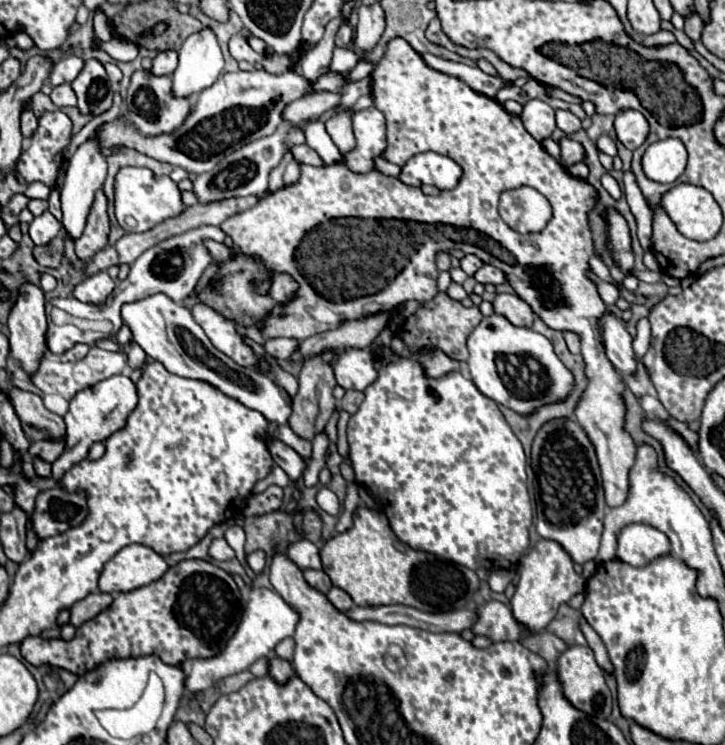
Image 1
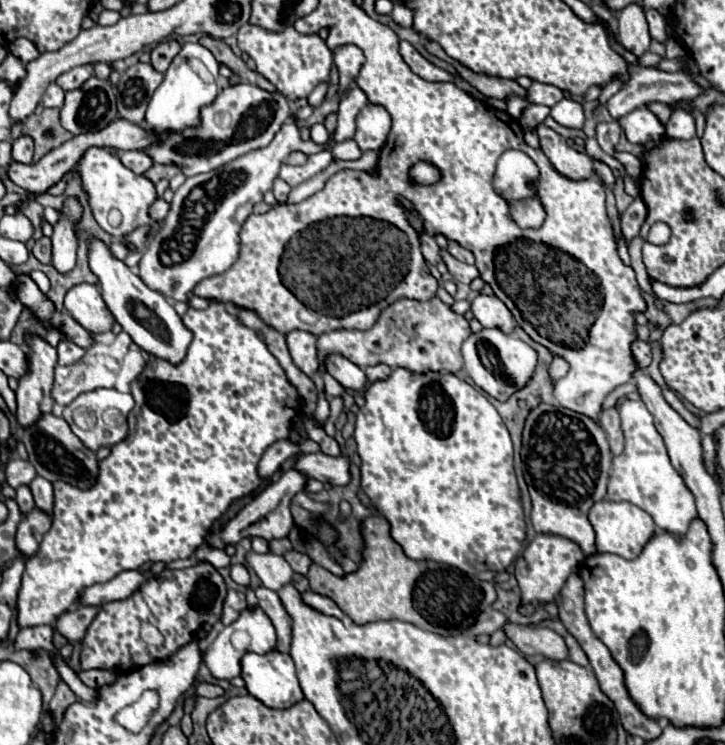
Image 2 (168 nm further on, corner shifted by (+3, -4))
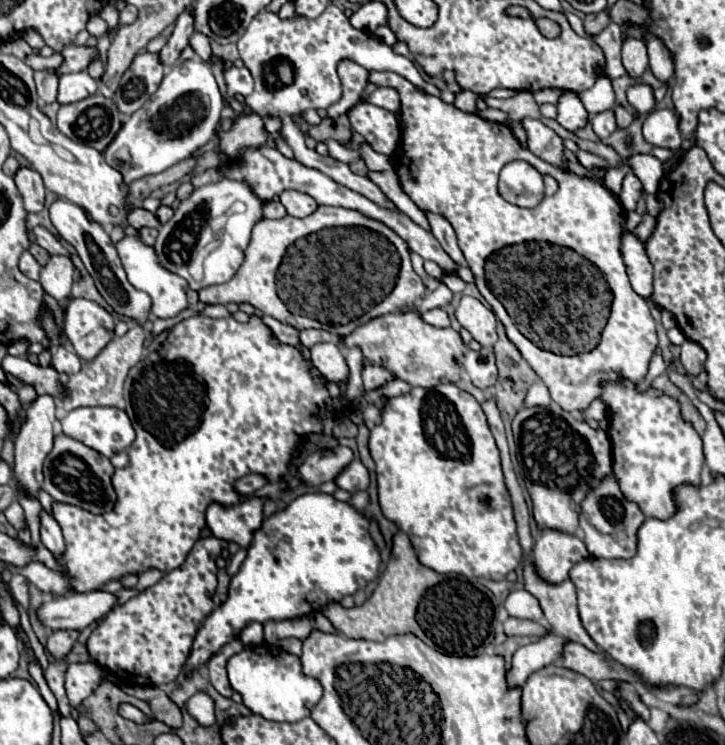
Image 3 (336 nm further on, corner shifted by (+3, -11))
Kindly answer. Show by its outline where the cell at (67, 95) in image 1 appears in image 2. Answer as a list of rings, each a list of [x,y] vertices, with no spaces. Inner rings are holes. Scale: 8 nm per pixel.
[[[50,83],[42,97],[42,105],[44,107],[62,107],[62,101],[64,101],[64,91],[56,83]]]

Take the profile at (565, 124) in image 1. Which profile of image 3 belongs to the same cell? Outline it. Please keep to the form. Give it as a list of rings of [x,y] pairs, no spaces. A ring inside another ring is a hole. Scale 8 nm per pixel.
[[[566,92],[558,102],[558,124],[570,132],[584,128],[588,124],[588,112],[574,92]]]

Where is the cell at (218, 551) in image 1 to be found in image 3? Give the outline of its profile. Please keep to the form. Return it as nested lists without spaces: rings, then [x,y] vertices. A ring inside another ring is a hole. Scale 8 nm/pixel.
[[[150,570],[150,572],[142,572],[138,578],[138,584],[136,584],[136,588],[138,590],[144,590],[144,588],[148,588],[148,586],[152,586],[152,584],[156,584],[160,578],[162,578],[164,574],[160,572],[160,570]]]

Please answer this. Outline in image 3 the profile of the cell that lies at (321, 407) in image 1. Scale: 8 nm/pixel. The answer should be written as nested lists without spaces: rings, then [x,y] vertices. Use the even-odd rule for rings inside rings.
[[[396,310],[374,318],[370,324],[362,324],[362,328],[342,336],[338,346],[360,348],[368,362],[384,366],[388,372],[408,382],[410,386],[436,386],[444,378],[458,382],[460,372],[464,370],[462,358],[468,350],[468,346],[462,342],[462,336],[454,328],[436,328],[424,322],[422,314],[416,310]]]

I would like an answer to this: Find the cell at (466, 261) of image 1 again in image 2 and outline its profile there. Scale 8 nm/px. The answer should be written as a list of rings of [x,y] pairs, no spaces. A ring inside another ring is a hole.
[[[448,241],[448,251],[458,259],[458,261],[464,261],[464,263],[474,263],[474,255],[468,251],[468,249],[464,249],[462,245],[458,245],[456,241]]]

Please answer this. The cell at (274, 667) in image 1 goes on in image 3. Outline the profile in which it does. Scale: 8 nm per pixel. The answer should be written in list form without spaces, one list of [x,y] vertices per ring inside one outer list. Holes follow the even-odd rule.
[[[258,644],[234,654],[228,660],[228,680],[236,692],[240,692],[244,706],[266,720],[296,722],[310,714],[312,706],[322,698],[322,686],[318,680],[302,676],[298,656],[280,650],[278,646]]]

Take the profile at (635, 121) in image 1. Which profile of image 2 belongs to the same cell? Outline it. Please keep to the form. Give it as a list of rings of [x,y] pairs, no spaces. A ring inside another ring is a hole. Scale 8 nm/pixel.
[[[648,107],[628,113],[626,117],[620,119],[620,125],[626,131],[628,141],[638,145],[646,145],[648,141],[660,141],[666,133],[664,123]]]

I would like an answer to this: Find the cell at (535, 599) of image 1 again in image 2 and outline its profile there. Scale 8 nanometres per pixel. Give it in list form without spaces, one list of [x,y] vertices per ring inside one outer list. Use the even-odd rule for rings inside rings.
[[[546,533],[536,535],[536,539],[518,557],[516,567],[514,567],[518,585],[522,591],[522,613],[530,615],[534,611],[532,603],[542,605],[548,601],[556,601],[568,575],[578,571],[580,561],[584,561],[584,553],[578,543],[574,543],[562,535],[546,535]]]

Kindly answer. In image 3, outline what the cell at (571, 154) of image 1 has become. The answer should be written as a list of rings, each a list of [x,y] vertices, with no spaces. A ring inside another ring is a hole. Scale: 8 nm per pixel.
[[[522,120],[522,126],[528,132],[528,150],[532,154],[536,154],[548,164],[554,164],[560,168],[566,166],[564,142],[556,132],[552,132],[548,126],[544,126],[538,120]]]

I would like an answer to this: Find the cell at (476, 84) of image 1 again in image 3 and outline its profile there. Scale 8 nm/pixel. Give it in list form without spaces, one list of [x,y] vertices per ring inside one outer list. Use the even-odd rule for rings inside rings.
[[[380,26],[377,28],[377,30],[374,32],[374,35],[380,39],[383,40],[384,43],[386,43],[388,46],[393,47],[396,42],[398,41],[393,31],[388,28],[389,26]]]

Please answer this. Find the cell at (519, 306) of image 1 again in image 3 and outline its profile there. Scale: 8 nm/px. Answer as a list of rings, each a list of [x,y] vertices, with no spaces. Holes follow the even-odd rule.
[[[462,296],[460,306],[456,308],[458,322],[470,330],[472,338],[478,340],[482,346],[494,346],[498,340],[496,334],[496,314],[484,306],[480,300],[472,296]]]

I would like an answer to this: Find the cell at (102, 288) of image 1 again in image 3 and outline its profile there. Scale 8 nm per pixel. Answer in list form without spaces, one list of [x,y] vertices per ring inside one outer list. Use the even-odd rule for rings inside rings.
[[[74,298],[66,308],[64,336],[82,360],[94,360],[114,338],[114,318],[94,300]]]

